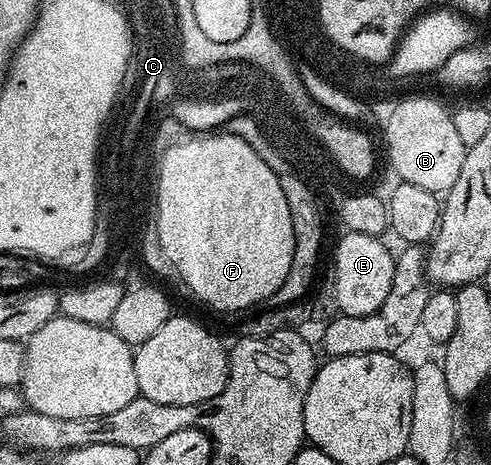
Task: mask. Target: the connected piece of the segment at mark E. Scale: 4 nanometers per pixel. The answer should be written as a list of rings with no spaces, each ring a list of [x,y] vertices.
[[[344,233],[344,238],[335,246],[335,304],[343,316],[369,316],[385,304],[389,288],[393,284],[395,254],[383,243],[382,237]]]

